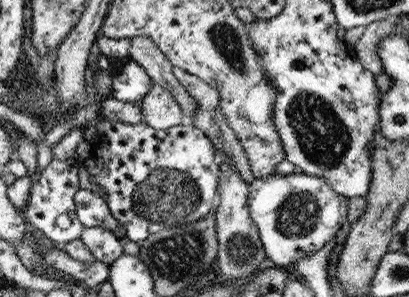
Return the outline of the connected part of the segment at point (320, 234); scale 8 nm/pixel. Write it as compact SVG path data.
M277 172L266 177L253 179L249 186L247 204L249 214L259 230L259 238L270 264L279 267L289 266L299 257L305 257L323 247L331 237L343 226L347 218L348 199L333 190L325 178L319 178L304 173L279 174Z

